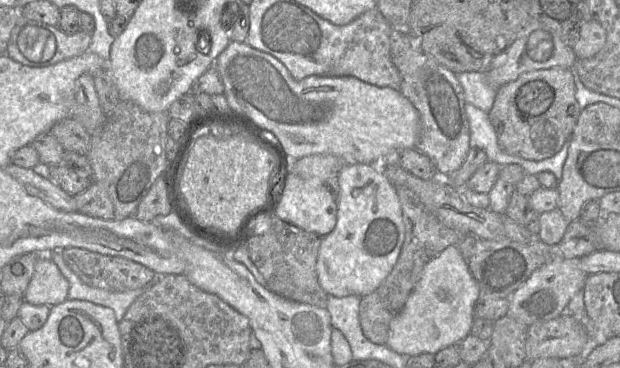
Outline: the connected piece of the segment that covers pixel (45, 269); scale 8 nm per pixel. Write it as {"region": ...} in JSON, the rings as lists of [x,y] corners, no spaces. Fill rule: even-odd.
{"region":[[[39,258],[23,302],[32,305],[55,306],[68,299],[69,283],[50,259]]]}

